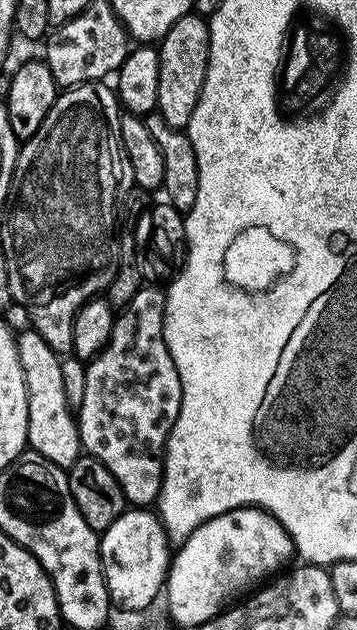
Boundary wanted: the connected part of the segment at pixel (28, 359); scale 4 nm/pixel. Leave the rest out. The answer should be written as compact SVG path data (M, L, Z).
M34 329L19 332L16 348L22 361L28 394L27 446L46 457L46 461L65 469L70 468L80 458L82 448L78 419L66 401L66 389L62 385L61 356Z

